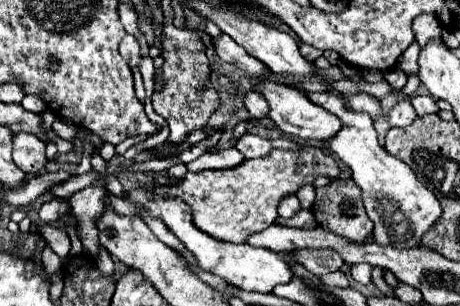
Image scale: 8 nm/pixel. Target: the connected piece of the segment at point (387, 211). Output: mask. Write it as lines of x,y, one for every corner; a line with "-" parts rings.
305,93
311,103
323,107
333,113
341,121
339,133
335,137
323,141
325,149
335,155
341,163
345,163
353,175
355,185
361,189
361,199
369,219
373,221
375,241
381,245
415,245
419,247
419,237
431,229
431,225
439,219
441,205
439,199
415,177
411,167
403,161
389,155
377,141
377,133
373,129
373,119
363,111
353,111
345,105
345,101
335,93

